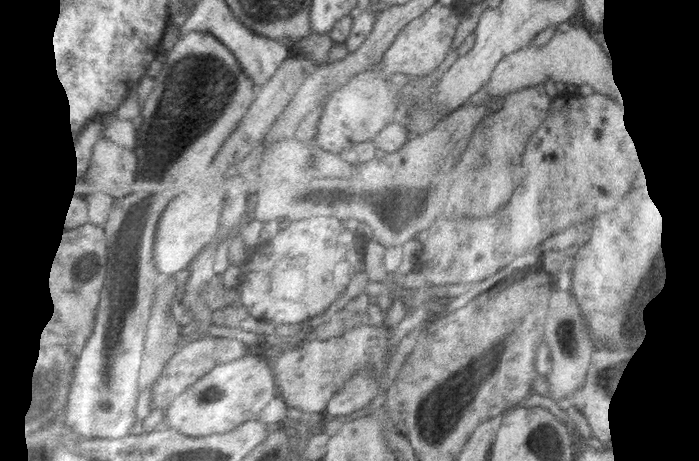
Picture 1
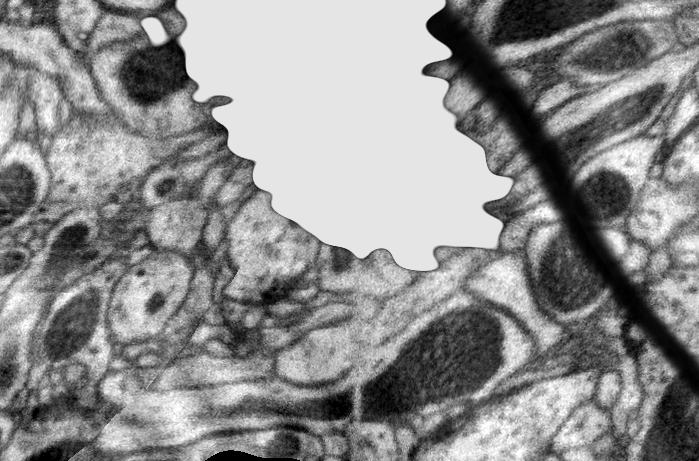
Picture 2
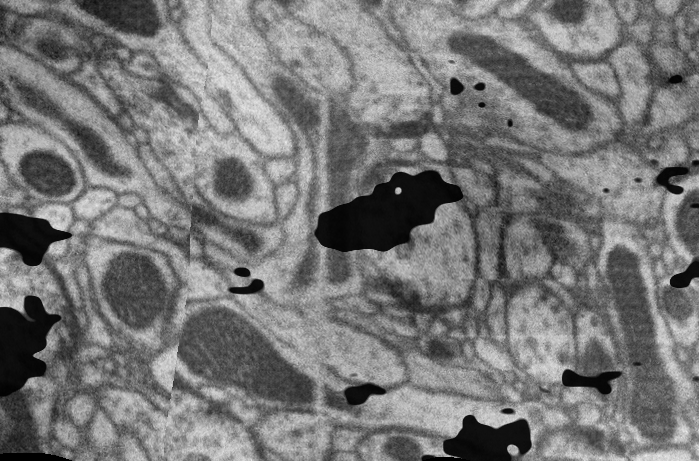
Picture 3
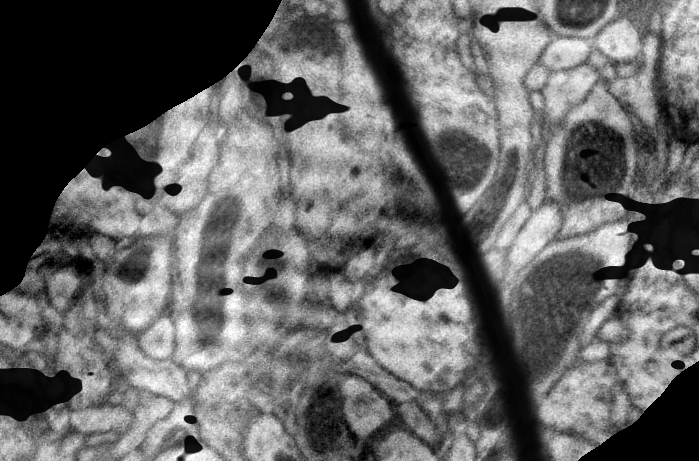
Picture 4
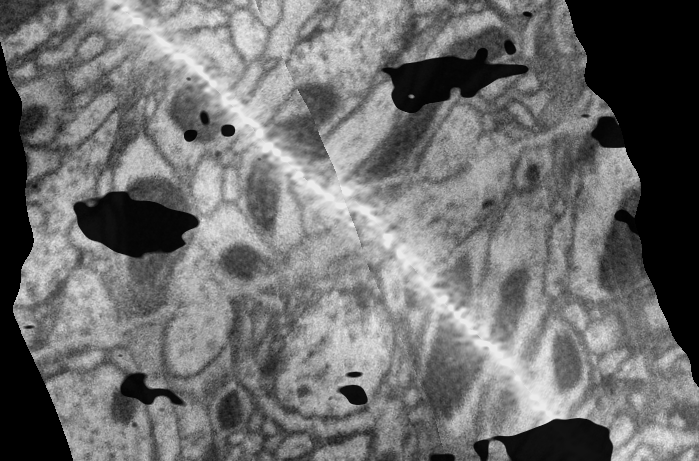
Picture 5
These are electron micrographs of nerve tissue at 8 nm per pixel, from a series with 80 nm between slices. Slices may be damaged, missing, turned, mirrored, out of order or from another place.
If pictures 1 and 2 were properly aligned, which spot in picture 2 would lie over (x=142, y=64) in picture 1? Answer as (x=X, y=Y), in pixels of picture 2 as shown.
(x=471, y=416)

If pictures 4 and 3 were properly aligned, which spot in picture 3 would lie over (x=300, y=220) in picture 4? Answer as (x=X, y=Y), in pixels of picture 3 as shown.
(x=422, y=87)

